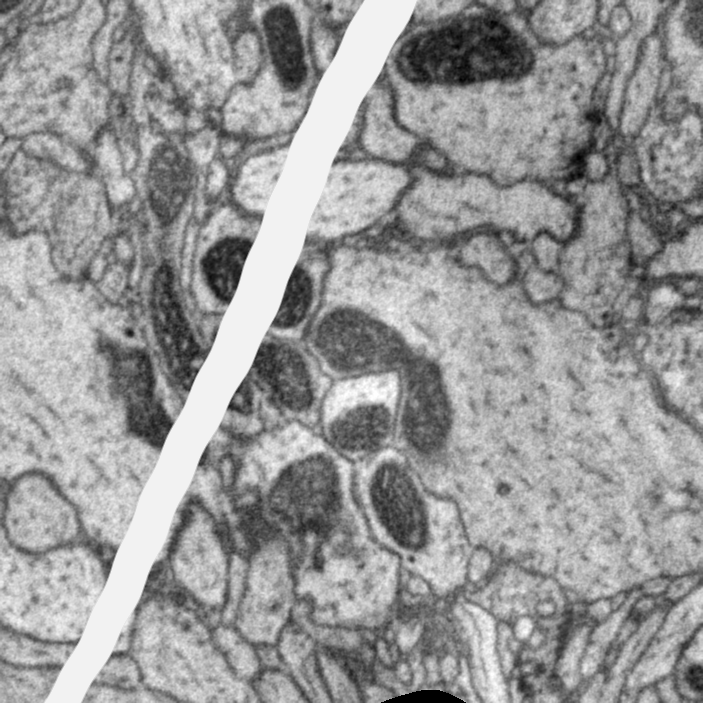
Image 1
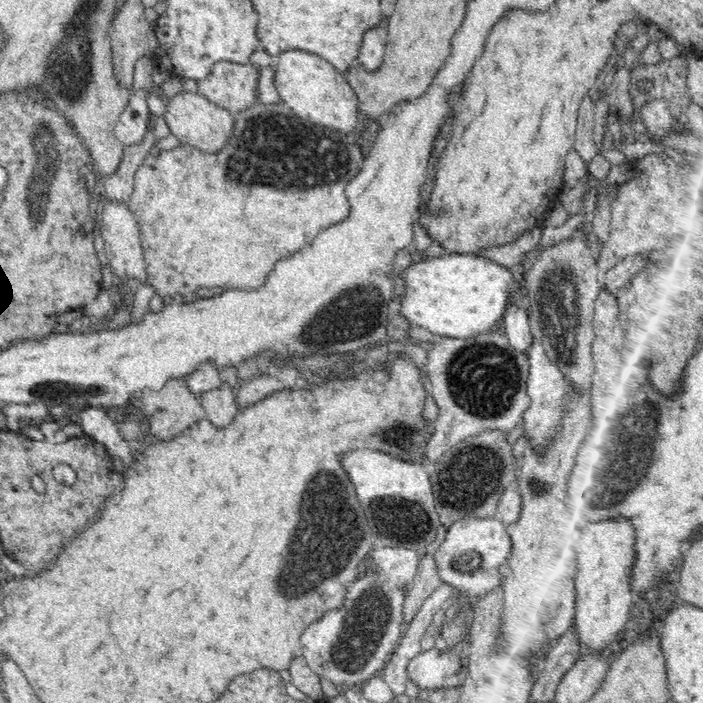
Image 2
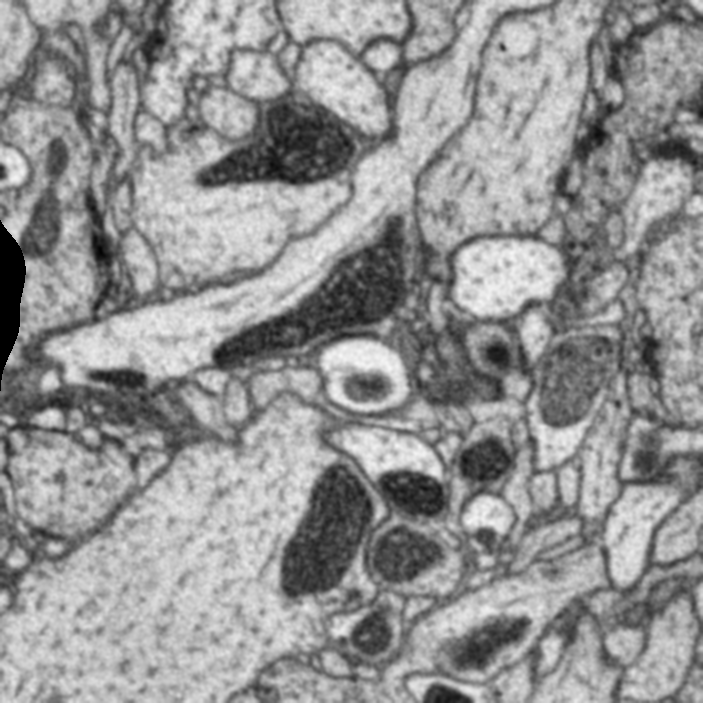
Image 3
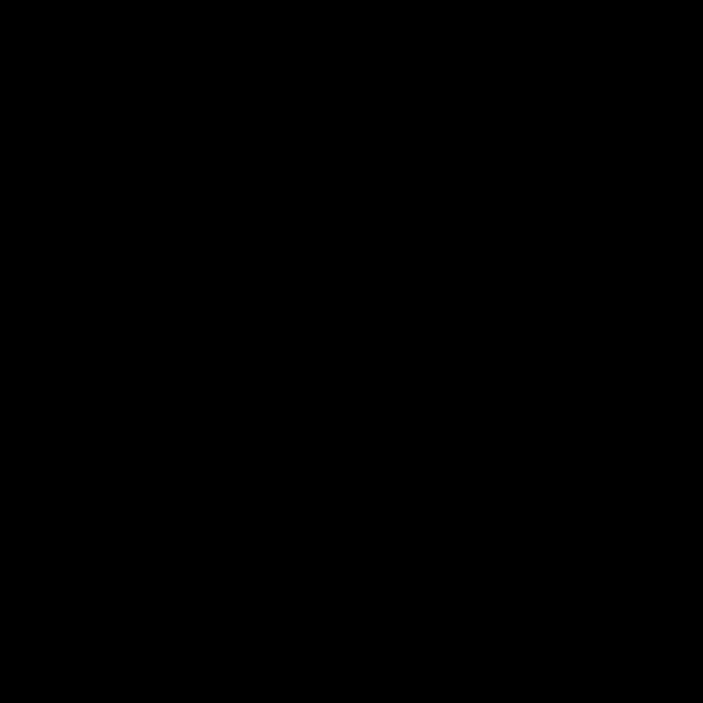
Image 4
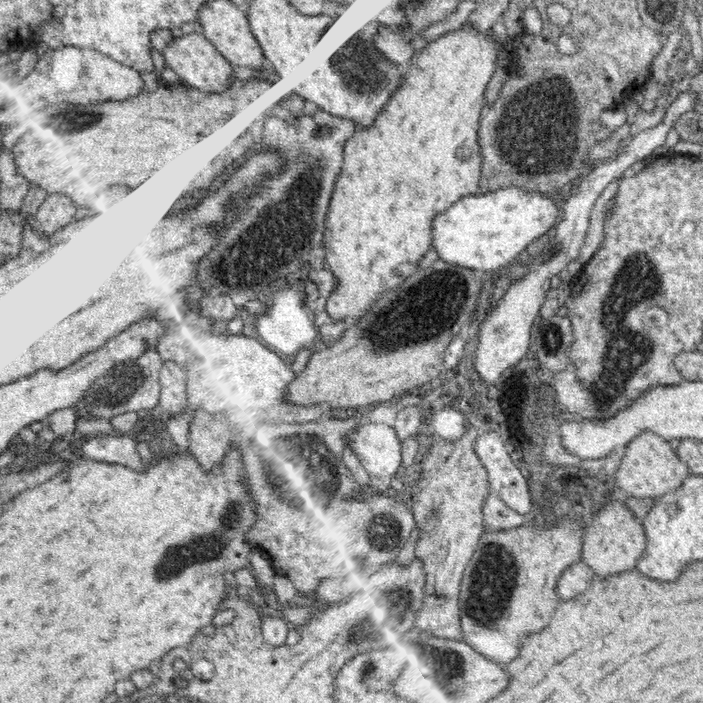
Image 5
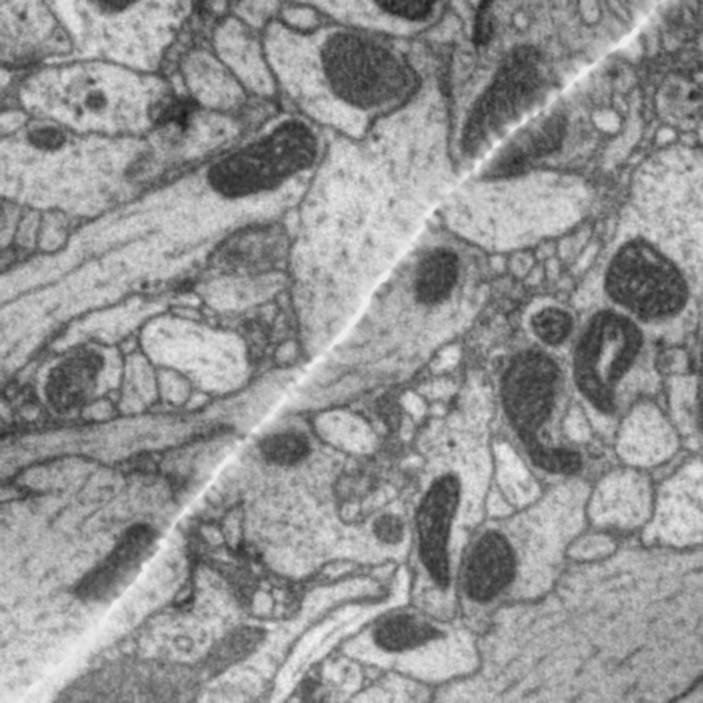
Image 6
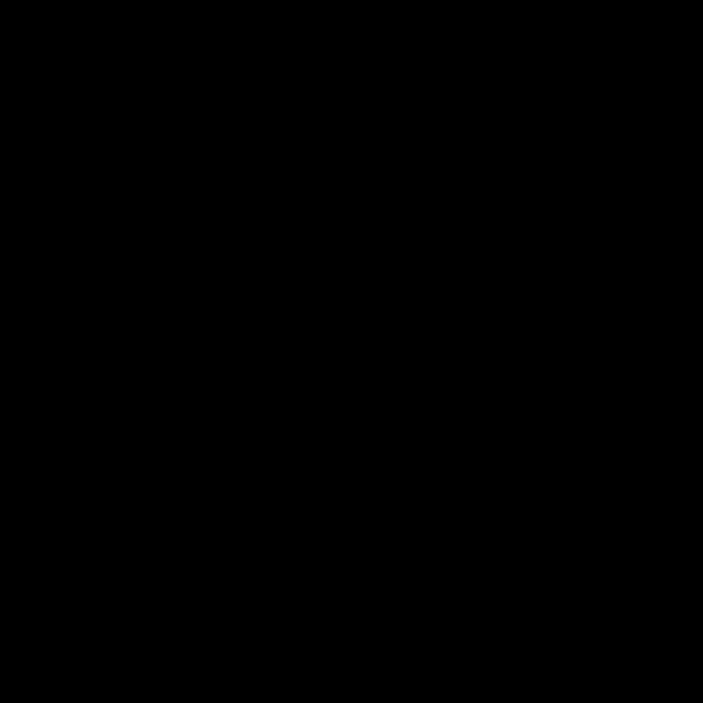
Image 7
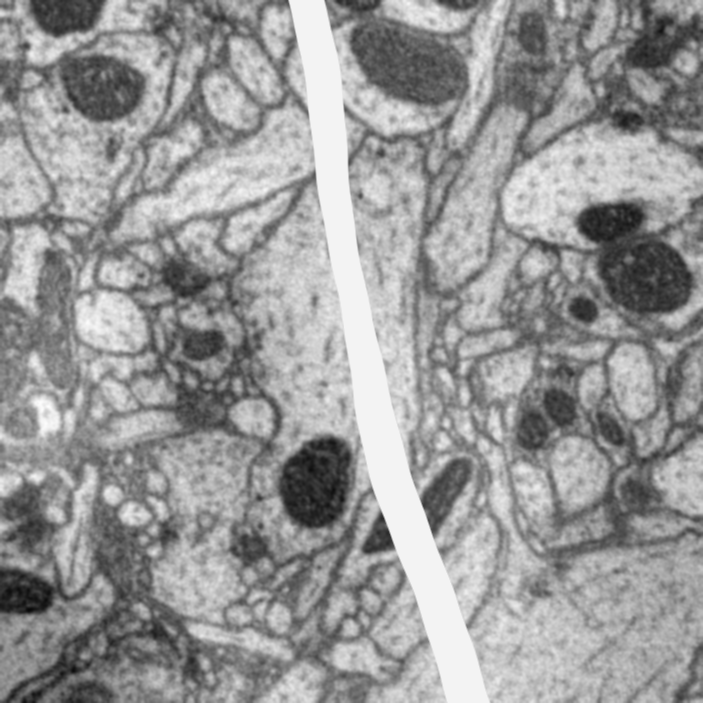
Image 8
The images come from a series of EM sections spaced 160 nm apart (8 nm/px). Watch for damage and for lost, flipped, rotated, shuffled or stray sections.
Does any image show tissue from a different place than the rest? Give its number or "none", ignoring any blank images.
none

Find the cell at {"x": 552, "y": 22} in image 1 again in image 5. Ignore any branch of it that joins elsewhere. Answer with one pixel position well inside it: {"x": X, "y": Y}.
{"x": 192, "y": 57}

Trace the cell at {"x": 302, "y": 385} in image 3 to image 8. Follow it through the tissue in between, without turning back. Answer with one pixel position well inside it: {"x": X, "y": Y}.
{"x": 153, "y": 389}

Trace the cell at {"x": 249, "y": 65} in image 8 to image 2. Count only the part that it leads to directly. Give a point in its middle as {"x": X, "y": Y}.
{"x": 233, "y": 87}

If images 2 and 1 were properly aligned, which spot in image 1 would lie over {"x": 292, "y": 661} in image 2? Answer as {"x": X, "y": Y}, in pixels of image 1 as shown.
{"x": 490, "y": 551}

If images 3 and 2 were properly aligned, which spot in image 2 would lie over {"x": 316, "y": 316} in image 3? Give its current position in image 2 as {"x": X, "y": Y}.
{"x": 292, "y": 327}

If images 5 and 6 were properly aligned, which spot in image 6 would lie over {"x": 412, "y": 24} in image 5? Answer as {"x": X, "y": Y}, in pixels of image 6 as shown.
{"x": 401, "y": 26}

